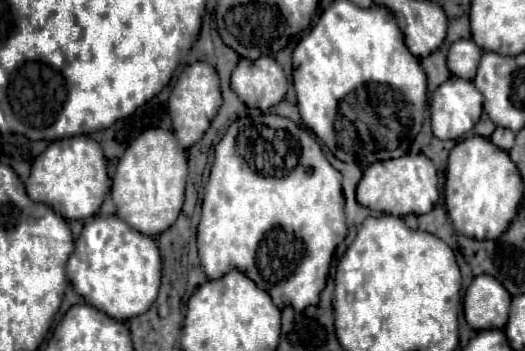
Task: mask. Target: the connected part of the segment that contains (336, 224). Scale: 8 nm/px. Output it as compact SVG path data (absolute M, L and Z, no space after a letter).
M258 115L258 117L244 117L244 119L238 119L236 123L232 123L216 147L216 161L212 165L210 179L206 183L204 201L202 201L202 215L200 215L200 225L198 225L198 255L200 255L200 265L202 265L204 273L208 275L208 279L222 279L226 273L238 269L248 279L252 279L262 291L266 291L278 309L294 307L296 311L304 311L308 305L318 305L320 291L324 289L326 279L328 279L334 249L346 237L344 195L342 195L340 177L342 177L340 171L334 169L330 165L330 161L324 157L316 137L310 131L292 123L290 119L278 117L278 115Z

